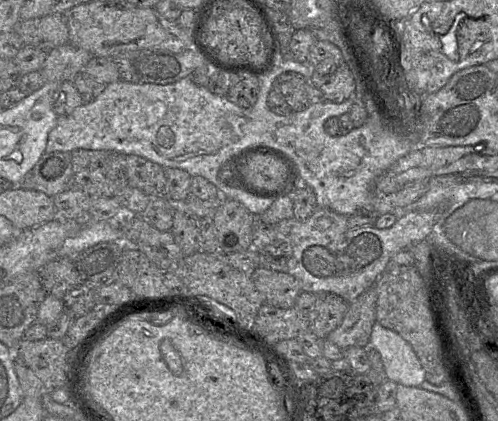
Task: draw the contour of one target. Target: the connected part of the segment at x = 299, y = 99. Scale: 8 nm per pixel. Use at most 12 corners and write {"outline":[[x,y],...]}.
{"outline":[[285,72],[273,83],[294,112],[310,105],[307,79]]}

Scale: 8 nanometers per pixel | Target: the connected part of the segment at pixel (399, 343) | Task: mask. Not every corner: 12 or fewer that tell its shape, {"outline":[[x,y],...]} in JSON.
{"outline":[[375,322],[369,346],[386,380],[413,387],[425,381],[414,349]]}

